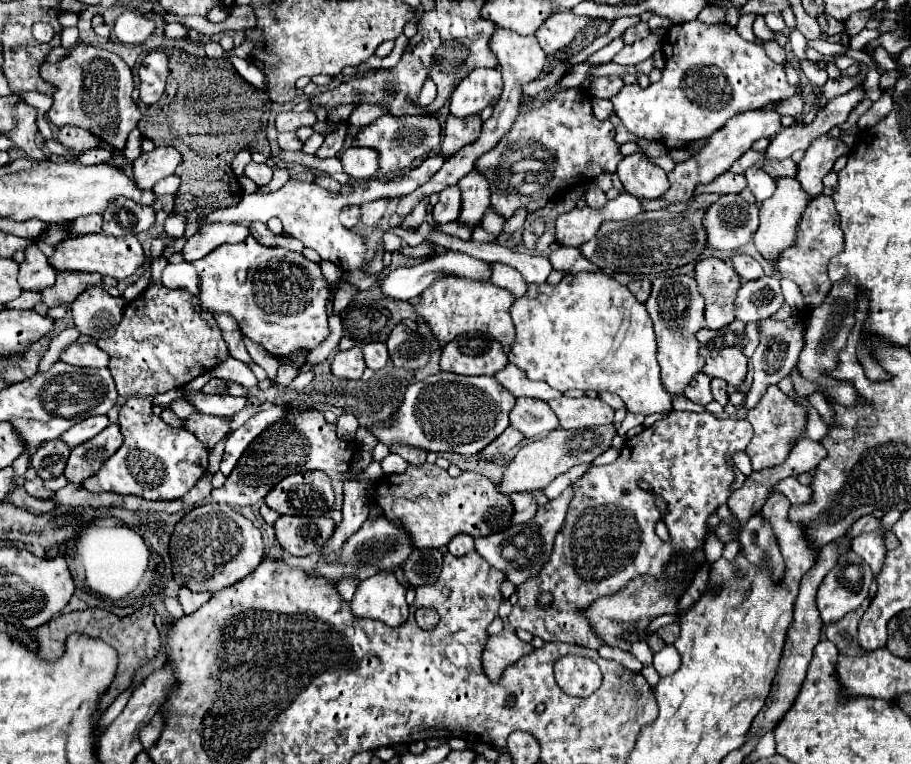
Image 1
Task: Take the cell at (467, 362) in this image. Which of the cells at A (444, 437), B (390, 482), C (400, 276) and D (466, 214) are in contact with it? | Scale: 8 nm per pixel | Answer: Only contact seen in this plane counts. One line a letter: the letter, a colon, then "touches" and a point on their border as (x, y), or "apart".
A: touches (465, 374)
B: apart
C: apart
D: apart

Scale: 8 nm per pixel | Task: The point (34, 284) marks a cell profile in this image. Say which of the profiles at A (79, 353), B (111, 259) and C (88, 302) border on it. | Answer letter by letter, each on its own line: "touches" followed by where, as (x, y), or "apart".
A: apart
B: touches (51, 265)
C: apart

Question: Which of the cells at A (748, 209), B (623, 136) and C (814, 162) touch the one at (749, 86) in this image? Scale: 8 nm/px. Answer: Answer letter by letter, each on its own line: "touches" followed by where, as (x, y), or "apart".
A: apart
B: touches (626, 127)
C: apart

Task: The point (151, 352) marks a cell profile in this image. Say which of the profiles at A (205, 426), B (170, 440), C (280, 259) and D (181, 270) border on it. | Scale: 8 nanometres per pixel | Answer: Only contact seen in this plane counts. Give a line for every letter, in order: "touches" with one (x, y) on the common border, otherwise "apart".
A: apart
B: touches (140, 396)
C: touches (202, 309)
D: touches (177, 289)

